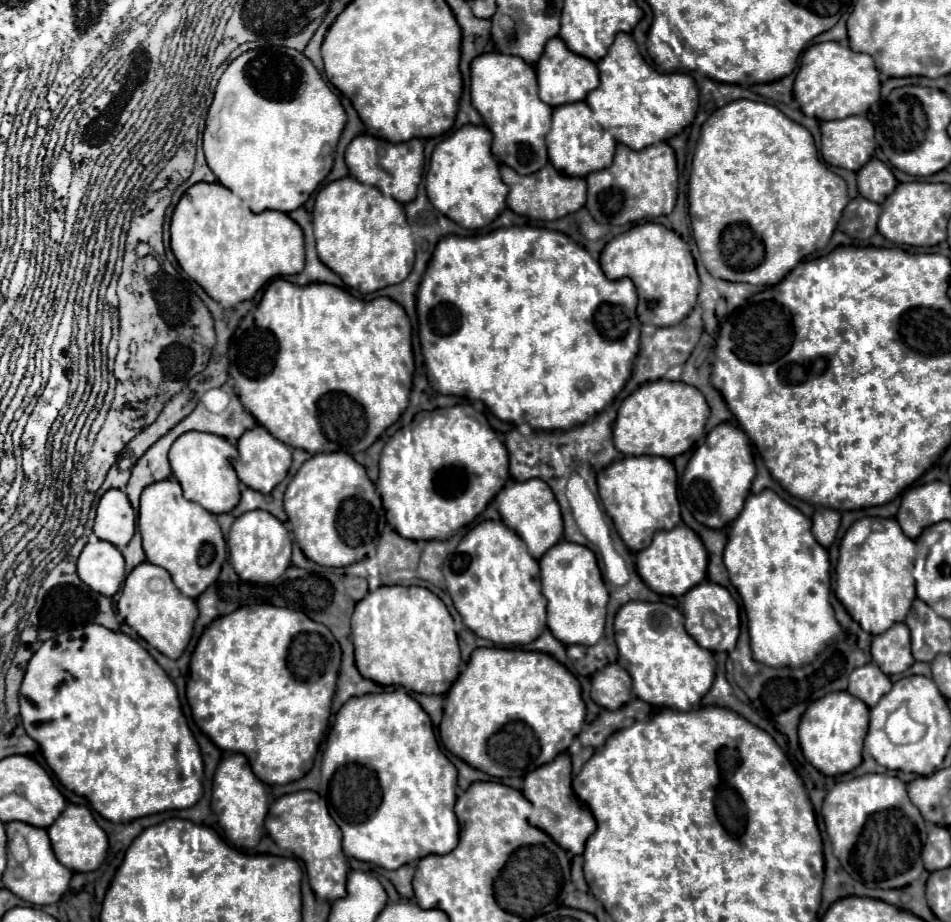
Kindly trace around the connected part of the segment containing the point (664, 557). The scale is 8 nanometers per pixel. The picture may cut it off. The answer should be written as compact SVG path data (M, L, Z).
M678 524L672 530L656 532L652 544L638 552L636 570L640 578L658 594L668 596L682 596L688 588L706 580L706 566L708 566L708 552L698 538L698 534L688 528L686 524Z

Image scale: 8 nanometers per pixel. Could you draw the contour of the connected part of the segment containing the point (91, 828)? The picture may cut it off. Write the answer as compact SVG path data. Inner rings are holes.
M68 804L68 808L60 814L60 818L56 820L56 824L52 824L48 828L48 836L52 842L52 848L56 852L56 858L72 868L74 872L92 872L96 870L104 858L106 858L106 850L108 850L108 836L106 832L98 826L98 822L94 820L92 812L82 806L82 804Z

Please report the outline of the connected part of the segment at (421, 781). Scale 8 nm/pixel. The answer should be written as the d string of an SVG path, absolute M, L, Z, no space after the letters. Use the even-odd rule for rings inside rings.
M392 690L392 692L380 692L380 694L364 694L364 696L354 696L352 700L348 700L336 714L336 720L334 720L334 726L327 736L324 756L322 756L322 778L320 778L318 794L328 802L330 816L334 818L334 822L342 830L342 848L344 848L346 856L356 858L356 860L364 860L364 862L372 862L372 864L388 868L388 870L396 870L396 868L410 864L414 860L420 860L428 854L448 854L456 848L456 844L458 844L458 822L454 816L456 774L458 772L456 772L454 764L448 760L448 756L438 746L430 716L424 712L424 708L408 692Z

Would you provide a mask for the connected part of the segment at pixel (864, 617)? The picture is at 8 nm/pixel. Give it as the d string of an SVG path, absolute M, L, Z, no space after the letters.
M860 518L840 542L836 566L836 598L854 622L868 634L880 634L896 622L904 622L908 608L916 600L914 575L926 572L926 561L917 540L904 536L894 518Z

